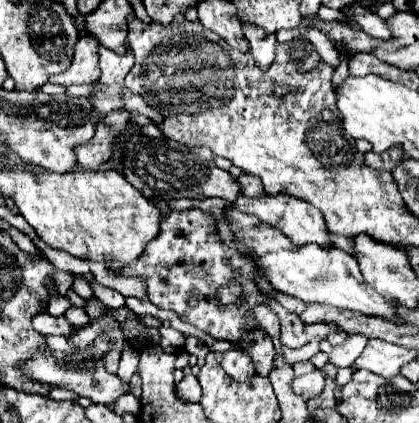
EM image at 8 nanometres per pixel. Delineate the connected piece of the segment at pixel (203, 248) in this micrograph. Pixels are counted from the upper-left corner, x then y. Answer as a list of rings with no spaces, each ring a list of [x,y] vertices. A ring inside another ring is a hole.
[[[157,200],[155,206],[161,208],[161,212],[165,214],[161,220],[161,230],[159,236],[155,236],[155,240],[151,240],[145,246],[145,252],[133,262],[133,264],[121,264],[121,268],[111,270],[115,276],[145,276],[147,280],[147,292],[149,292],[149,300],[163,308],[163,310],[173,310],[179,314],[179,318],[187,324],[197,326],[199,330],[207,332],[213,338],[219,340],[227,340],[235,346],[239,346],[243,352],[247,352],[255,364],[255,372],[261,376],[267,376],[273,368],[273,360],[275,349],[271,336],[263,330],[254,330],[247,332],[244,330],[245,313],[249,312],[249,308],[253,308],[255,304],[259,304],[259,286],[255,282],[255,274],[257,270],[253,268],[253,260],[245,260],[245,256],[241,256],[235,250],[229,250],[225,244],[221,244],[219,236],[217,236],[217,228],[215,228],[215,220],[211,214],[201,212],[199,208],[191,208],[191,210],[171,210],[169,204],[165,200]],[[239,276],[243,286],[245,286],[245,300],[237,306],[231,306],[227,310],[221,310],[217,304],[217,288],[227,284],[229,278]]]

